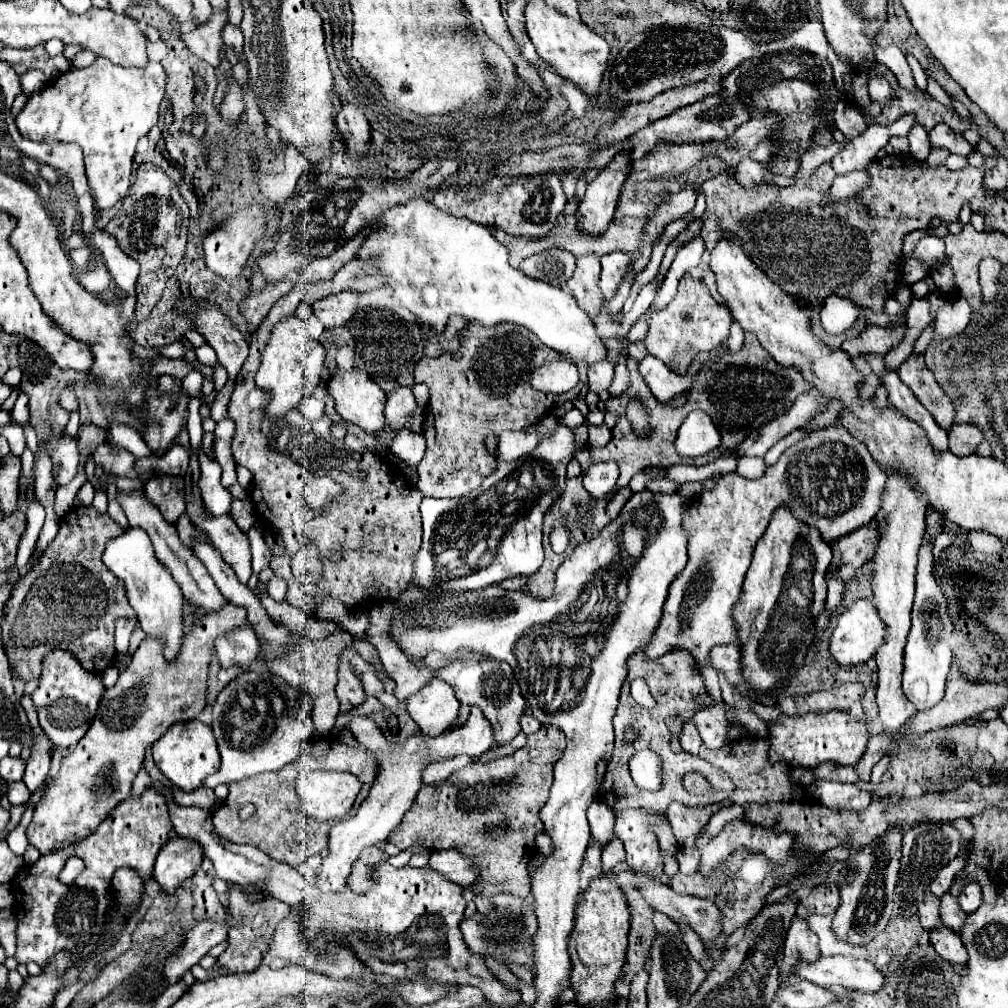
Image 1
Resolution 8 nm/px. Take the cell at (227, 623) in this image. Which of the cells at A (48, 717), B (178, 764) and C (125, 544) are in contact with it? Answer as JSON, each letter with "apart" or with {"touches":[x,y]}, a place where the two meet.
{"A":{"touches":[93,719]},"B":{"touches":[171,726]},"C":{"touches":[163,646]}}

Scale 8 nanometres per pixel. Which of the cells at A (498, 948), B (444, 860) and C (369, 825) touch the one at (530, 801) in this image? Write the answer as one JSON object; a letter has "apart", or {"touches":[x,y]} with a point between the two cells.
{"A":{"touches":[510,894]},"B":{"touches":[465,856]},"C":{"touches":[412,803]}}

